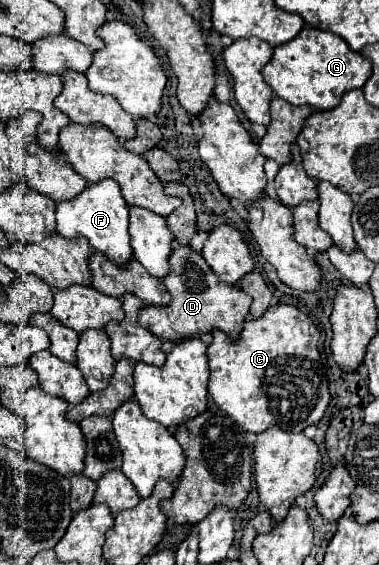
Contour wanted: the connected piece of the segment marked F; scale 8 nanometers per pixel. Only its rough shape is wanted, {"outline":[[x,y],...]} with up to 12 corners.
{"outline":[[112,178],[56,202],[56,232],[132,258],[128,204]]}

